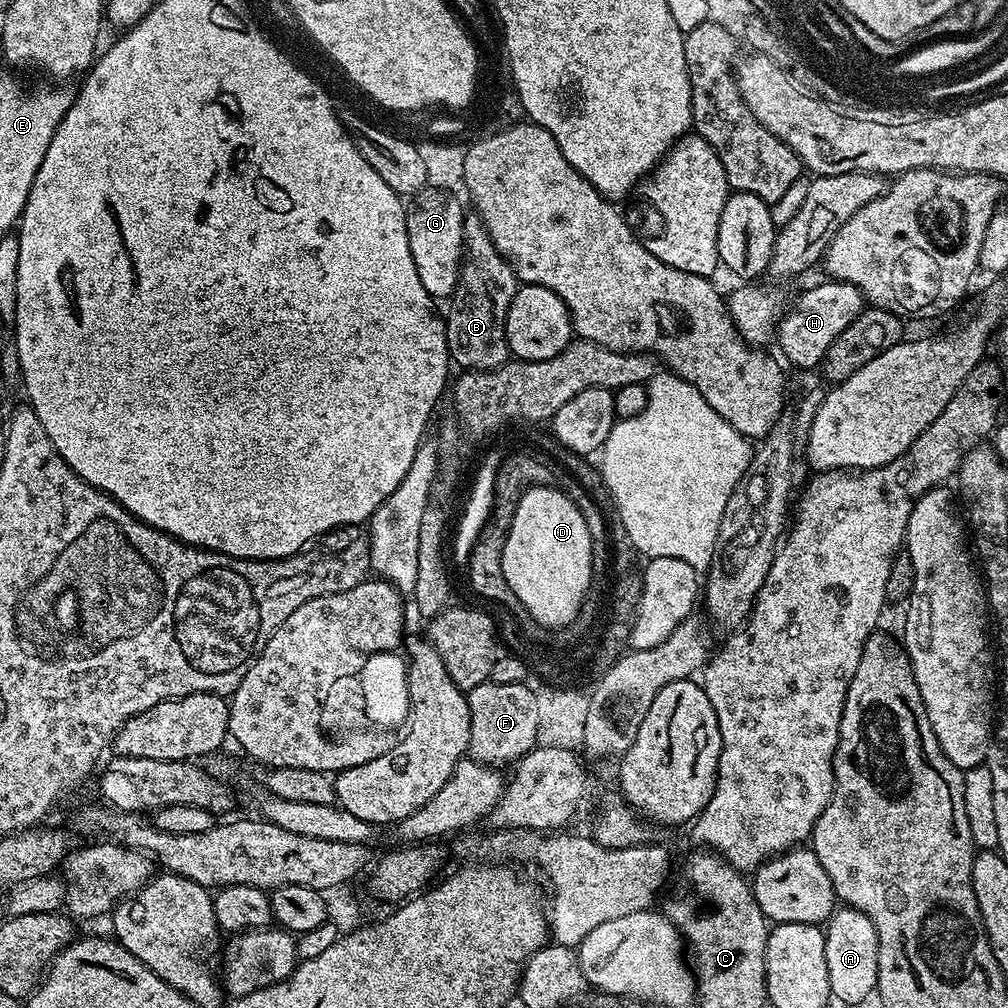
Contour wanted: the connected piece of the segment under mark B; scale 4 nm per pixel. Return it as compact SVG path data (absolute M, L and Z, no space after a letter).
M468 214L464 217L464 248L460 260L460 273L458 274L457 285L450 299L447 301L448 316L444 320L444 333L448 343L448 355L453 365L461 364L461 369L469 372L485 372L491 368L497 368L507 364L510 359L508 340L504 336L506 326L506 314L510 310L510 302L514 298L518 281L514 270L506 262L506 258L496 247L486 230L486 226L480 217L475 214Z

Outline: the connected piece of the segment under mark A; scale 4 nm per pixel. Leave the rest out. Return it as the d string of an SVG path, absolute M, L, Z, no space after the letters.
M837 907L823 929L826 942L826 974L830 974L833 997L856 1004L876 992L878 982L878 934L874 922L857 908Z

